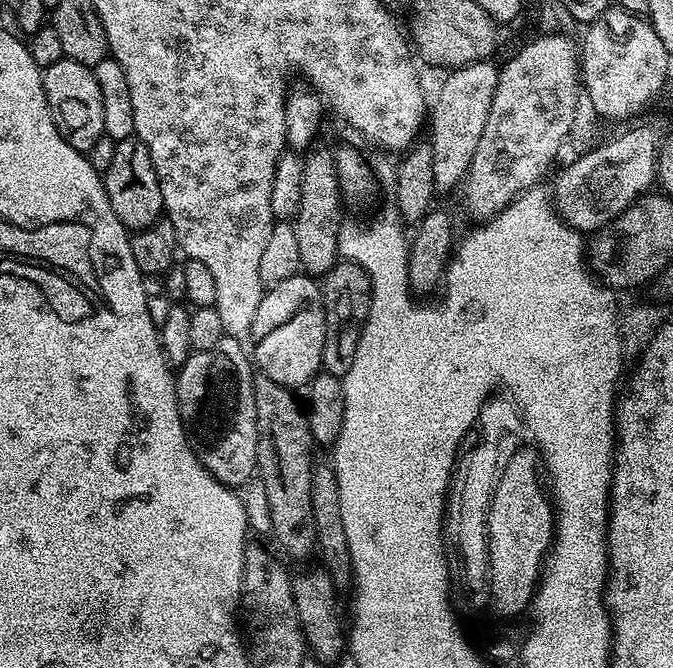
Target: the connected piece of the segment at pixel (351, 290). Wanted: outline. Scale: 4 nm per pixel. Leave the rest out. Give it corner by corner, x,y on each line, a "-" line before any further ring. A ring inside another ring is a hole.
341,259
322,277
324,293
324,313
326,314
326,334
320,359
323,371
331,376
343,377
354,366
354,358
358,354
358,338
364,329
364,323
372,301
370,278
362,266

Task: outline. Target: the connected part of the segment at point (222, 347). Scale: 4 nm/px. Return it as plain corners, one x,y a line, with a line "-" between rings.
223,336
214,346
214,350
193,352
192,357
179,365
175,373
176,397
178,410
184,423
184,433
188,435
190,446
194,454
210,470
210,474
218,482
227,484
229,488
239,489
239,484
244,484
248,479
253,479
256,472
256,451
258,450
258,426
254,414
254,364
244,353
241,341
234,336

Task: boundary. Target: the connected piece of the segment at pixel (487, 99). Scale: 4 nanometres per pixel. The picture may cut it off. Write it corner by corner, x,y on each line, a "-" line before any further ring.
491,59
479,60
461,68
453,68
447,73
444,85
436,96
436,101
430,104
430,128
432,137
430,143
434,154
434,186
437,193
444,194
452,187
459,185
470,170
470,162
474,162
474,150
478,150
478,141
482,139
482,130
486,127
486,118
490,114
490,102
494,102
494,90
498,90
500,68
492,65

